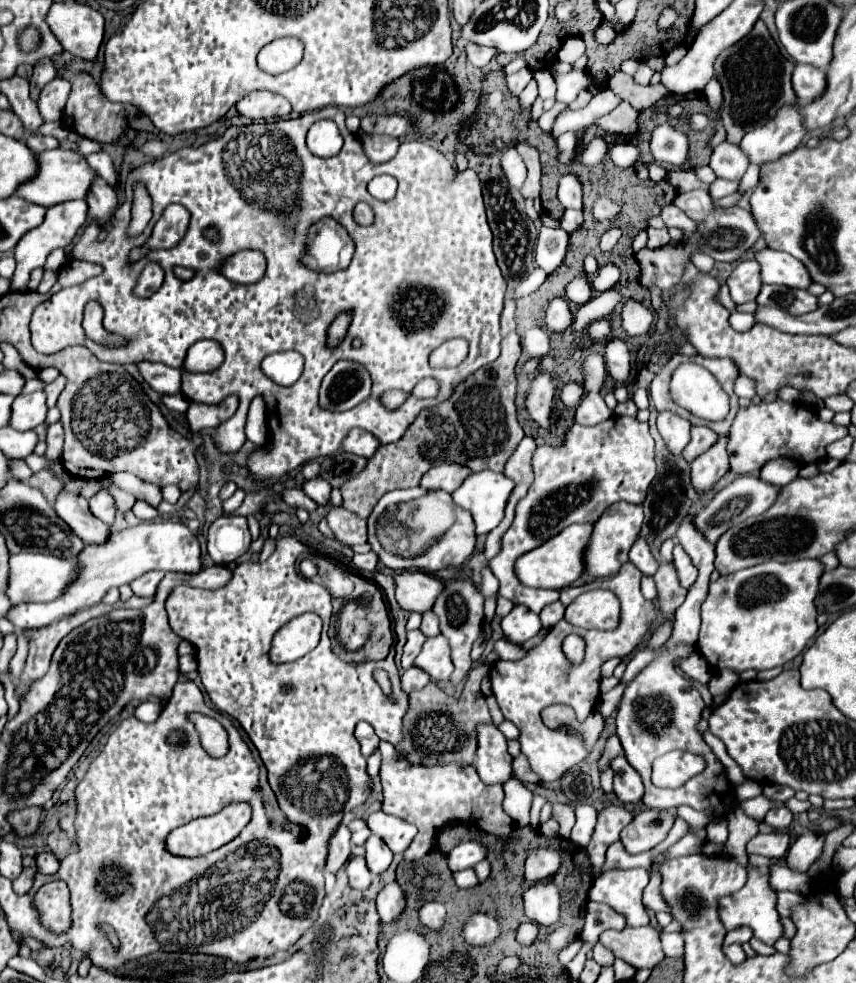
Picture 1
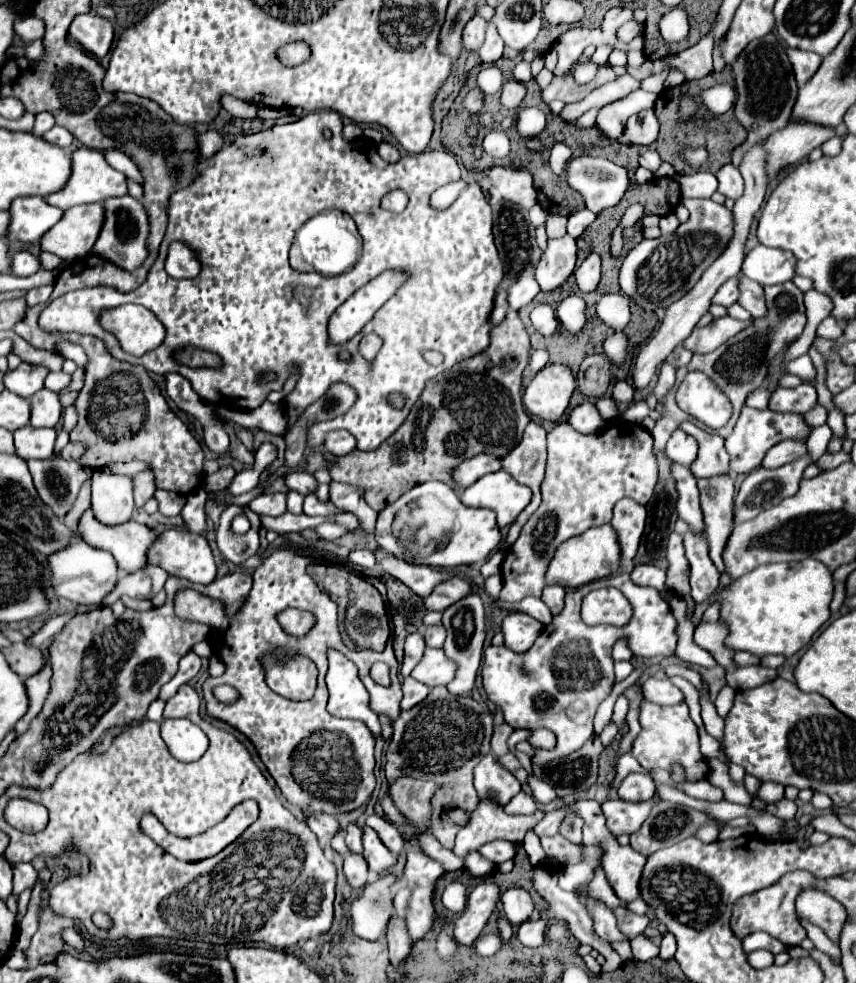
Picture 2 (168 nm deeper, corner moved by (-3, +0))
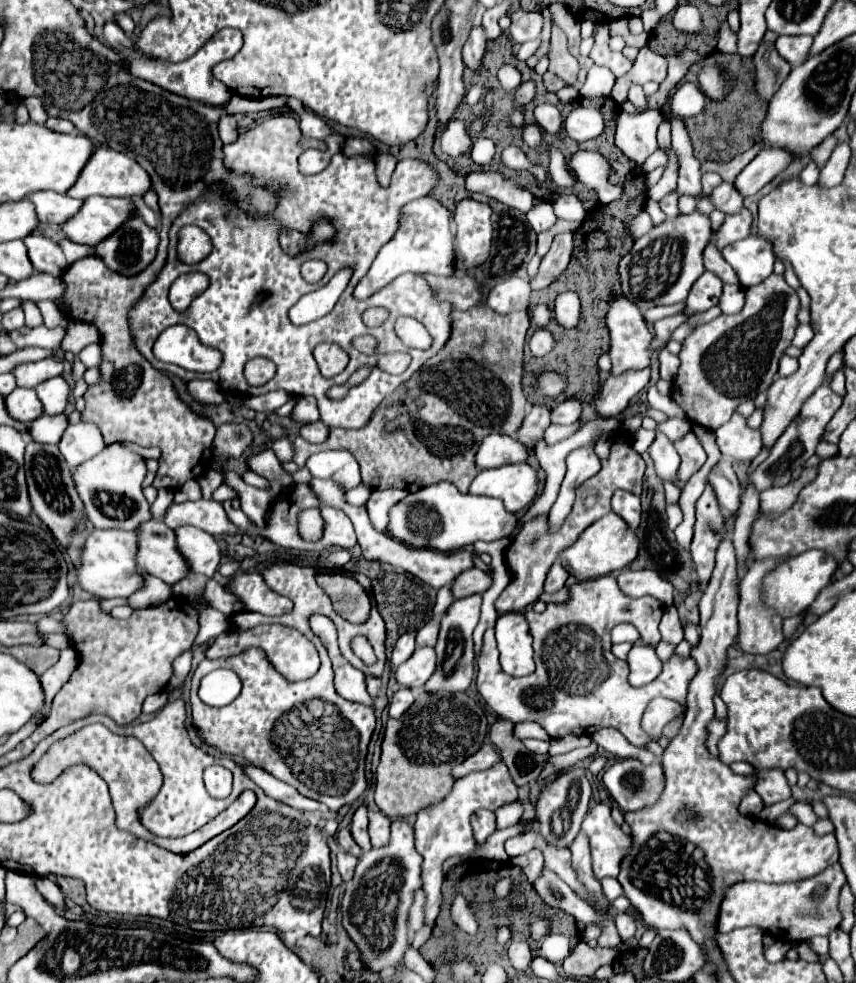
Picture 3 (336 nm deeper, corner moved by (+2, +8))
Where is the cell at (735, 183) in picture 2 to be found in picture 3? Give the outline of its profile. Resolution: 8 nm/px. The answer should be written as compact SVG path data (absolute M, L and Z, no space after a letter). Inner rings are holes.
M721 182L711 192L711 200L713 200L715 208L725 214L735 214L735 212L743 210L743 196L739 194L739 190L735 190L735 184L731 184L731 182Z

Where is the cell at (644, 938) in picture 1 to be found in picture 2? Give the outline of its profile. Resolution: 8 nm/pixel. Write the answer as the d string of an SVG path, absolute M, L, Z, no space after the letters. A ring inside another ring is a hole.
M588 884L580 886L578 890L574 890L574 894L578 896L578 900L588 908L592 922L594 922L594 932L606 940L606 942L618 942L624 940L624 934L620 934L618 926L616 926L616 916L612 912L612 908L608 908L604 902L598 902L596 898L590 896L590 888Z

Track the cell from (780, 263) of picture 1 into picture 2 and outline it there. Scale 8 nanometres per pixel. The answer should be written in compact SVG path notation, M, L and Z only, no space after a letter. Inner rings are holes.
M758 244L744 256L742 274L750 280L756 280L760 286L788 282L794 276L792 254L784 254L782 250L772 250Z

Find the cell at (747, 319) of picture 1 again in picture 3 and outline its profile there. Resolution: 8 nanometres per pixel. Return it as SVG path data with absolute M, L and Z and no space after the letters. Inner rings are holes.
M723 286L723 296L719 298L719 308L723 314L737 314L745 306L745 292L741 286Z

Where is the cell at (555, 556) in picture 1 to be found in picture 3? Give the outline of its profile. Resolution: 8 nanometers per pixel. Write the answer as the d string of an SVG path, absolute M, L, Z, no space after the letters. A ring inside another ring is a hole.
M609 512L607 516L593 522L587 530L583 530L583 534L579 534L579 538L567 550L563 550L563 554L559 554L559 562L579 582L591 580L591 578L599 578L599 576L605 576L629 566L631 560L637 556L637 546L639 546L637 536L629 530L623 518Z

